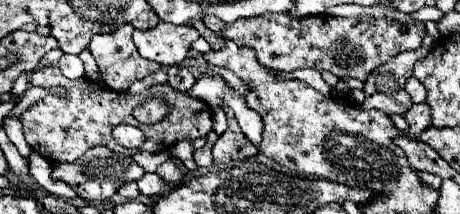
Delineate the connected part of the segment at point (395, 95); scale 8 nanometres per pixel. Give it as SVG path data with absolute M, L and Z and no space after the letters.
M429 21L429 23L425 23L425 27L427 27L427 37L425 37L425 41L423 41L423 45L417 49L417 51L405 51L405 53L399 53L397 57L393 57L391 61L387 61L385 65L381 65L381 67L377 67L373 73L369 73L369 77L367 77L367 81L365 81L365 85L363 85L363 91L365 91L365 101L363 101L363 109L381 109L383 113L387 113L387 115L393 115L393 113L405 113L411 105L413 105L413 101L411 101L411 97L405 93L405 81L413 75L413 63L419 59L419 57L425 57L435 45L437 45L437 41L439 41L439 33L437 33L437 23L435 21Z

